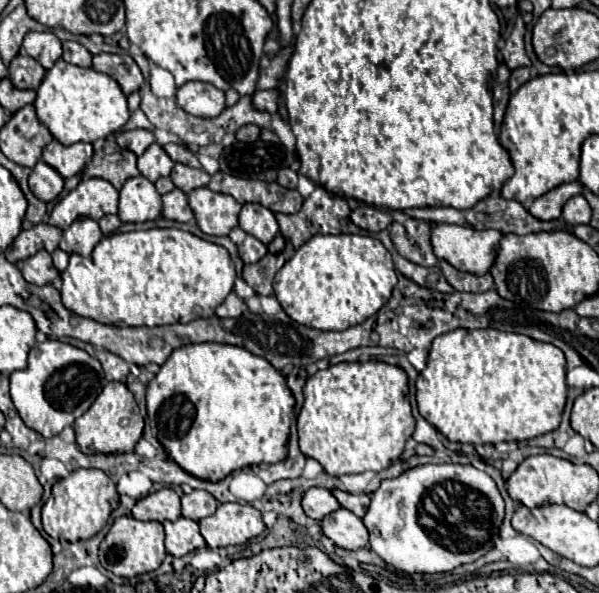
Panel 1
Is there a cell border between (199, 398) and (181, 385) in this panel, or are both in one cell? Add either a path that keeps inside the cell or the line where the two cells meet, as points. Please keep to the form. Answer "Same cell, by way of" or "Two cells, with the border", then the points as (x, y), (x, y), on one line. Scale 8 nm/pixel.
Same cell, by way of (191, 388)

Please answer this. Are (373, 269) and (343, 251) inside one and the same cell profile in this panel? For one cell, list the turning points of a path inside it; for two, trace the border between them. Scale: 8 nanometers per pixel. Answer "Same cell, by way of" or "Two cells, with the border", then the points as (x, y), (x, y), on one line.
Same cell, by way of (358, 263)

